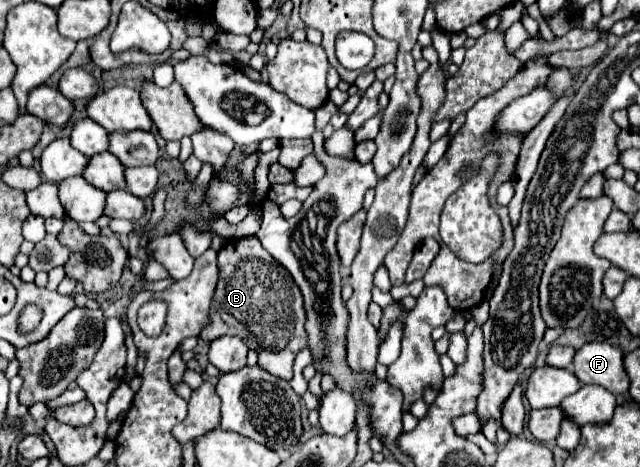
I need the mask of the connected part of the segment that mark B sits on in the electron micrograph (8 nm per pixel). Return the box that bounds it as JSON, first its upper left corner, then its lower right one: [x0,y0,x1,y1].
[202,235,308,381]

